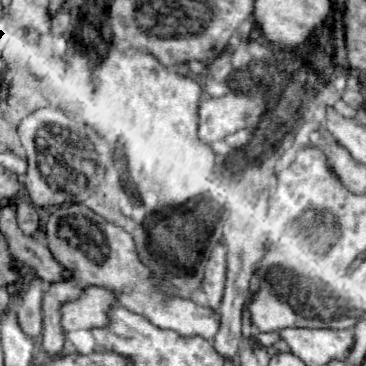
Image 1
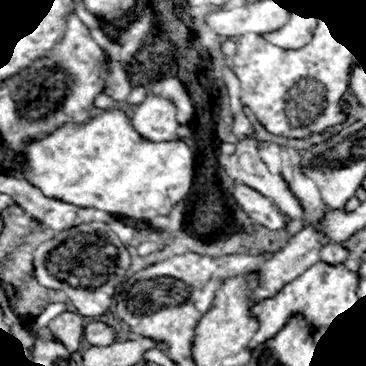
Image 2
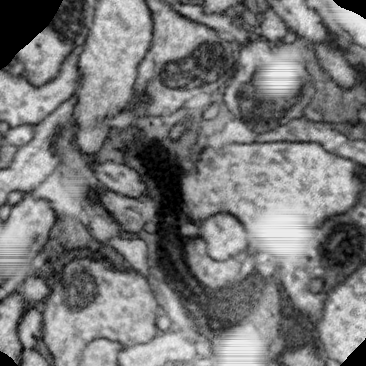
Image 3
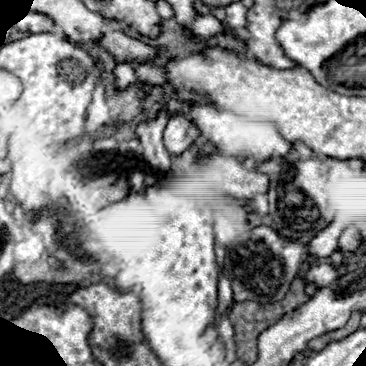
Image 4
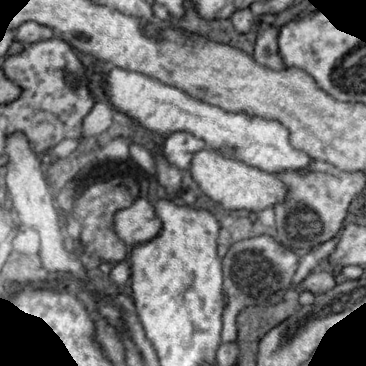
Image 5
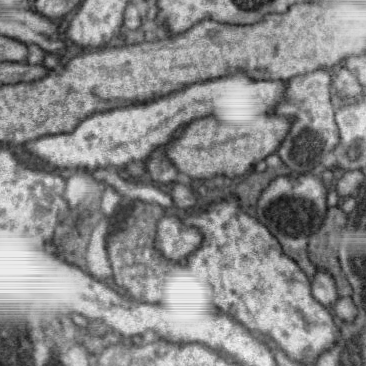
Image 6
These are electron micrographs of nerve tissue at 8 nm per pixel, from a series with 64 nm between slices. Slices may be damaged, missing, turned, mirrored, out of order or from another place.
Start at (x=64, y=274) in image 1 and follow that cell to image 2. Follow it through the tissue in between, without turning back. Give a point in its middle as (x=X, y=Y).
(x=124, y=354)

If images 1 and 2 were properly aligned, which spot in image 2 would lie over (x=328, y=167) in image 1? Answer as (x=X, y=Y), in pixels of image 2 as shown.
(x=264, y=55)

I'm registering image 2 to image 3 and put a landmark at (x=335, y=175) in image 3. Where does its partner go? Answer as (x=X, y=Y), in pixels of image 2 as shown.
(x=32, y=164)

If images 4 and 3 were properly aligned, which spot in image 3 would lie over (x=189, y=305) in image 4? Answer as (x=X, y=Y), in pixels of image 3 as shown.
(x=308, y=165)

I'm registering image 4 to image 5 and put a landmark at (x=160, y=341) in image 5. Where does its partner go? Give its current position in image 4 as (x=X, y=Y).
(x=168, y=345)

